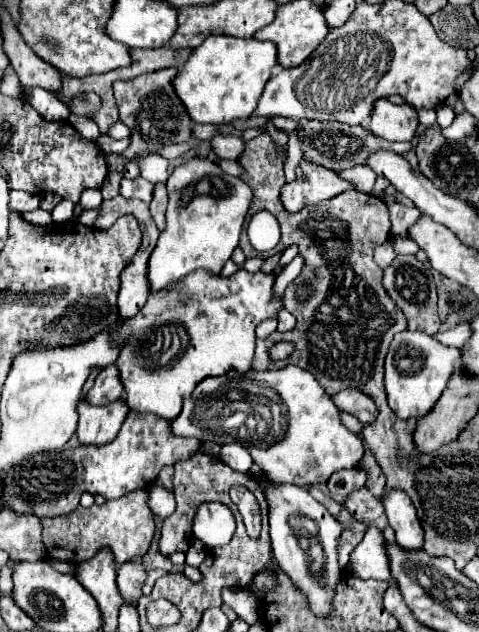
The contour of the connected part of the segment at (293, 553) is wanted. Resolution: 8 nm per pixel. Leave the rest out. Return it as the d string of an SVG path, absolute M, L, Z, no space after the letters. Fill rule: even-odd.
M252 464L252 468L246 474L252 480L256 480L258 486L262 486L264 492L266 492L268 508L270 508L270 538L272 538L272 550L274 550L274 556L276 556L278 564L290 576L290 580L302 590L302 594L308 598L314 614L318 614L318 616L330 614L328 610L332 608L334 588L336 588L336 584L340 580L340 568L338 568L338 560L336 560L336 544L338 544L338 538L340 538L344 526L338 520L334 520L330 516L330 512L324 506L320 506L320 502L316 502L310 496L308 488L300 488L300 486L294 486L294 484L274 482L256 464ZM304 532L306 534L310 532L310 534L304 536ZM304 538L316 538L316 542L320 542L322 548L324 548L324 564L322 564L324 582L318 582L312 576L310 560L308 560L308 554L304 550L304 544L302 544Z

